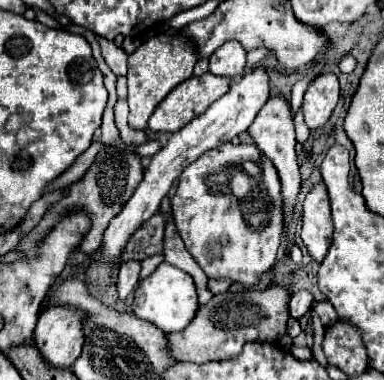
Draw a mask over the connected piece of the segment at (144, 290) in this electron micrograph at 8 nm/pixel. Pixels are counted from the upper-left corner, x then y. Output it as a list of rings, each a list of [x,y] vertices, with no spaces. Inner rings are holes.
[[[163,261],[151,277],[143,279],[133,295],[133,313],[139,319],[145,319],[149,323],[153,323],[155,327],[159,327],[165,335],[169,335],[171,331],[183,331],[183,327],[187,327],[187,323],[191,323],[191,319],[195,317],[195,311],[199,309],[199,299],[197,299],[197,291],[195,291],[195,283],[191,279],[189,273],[181,271],[179,267]]]

